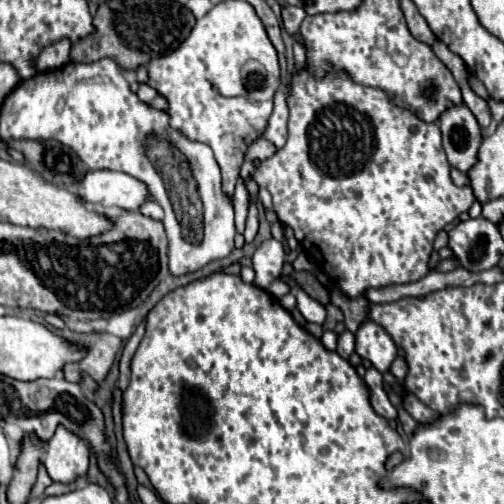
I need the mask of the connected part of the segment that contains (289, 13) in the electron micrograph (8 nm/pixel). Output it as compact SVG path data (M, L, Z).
M283 6L283 24L287 28L287 32L291 36L295 36L301 44L303 44L303 38L299 36L299 24L303 22L307 14L303 12L303 8L291 8L291 6Z

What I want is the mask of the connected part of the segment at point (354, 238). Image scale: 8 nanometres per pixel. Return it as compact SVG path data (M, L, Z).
M303 68L299 74L293 74L293 84L291 84L291 94L287 96L287 106L289 106L289 136L287 144L277 150L271 158L261 160L261 164L255 168L255 180L259 186L265 186L271 196L273 196L273 210L279 216L281 224L287 224L293 228L295 238L303 246L305 254L313 264L317 264L327 278L341 290L343 296L347 298L359 298L363 296L369 288L383 288L391 284L407 284L423 278L429 272L429 258L433 252L433 242L439 230L443 230L447 224L451 224L461 212L467 212L471 204L475 202L475 194L469 186L455 186L451 180L451 168L447 164L447 156L441 146L441 132L439 126L425 124L419 118L411 116L411 112L395 108L389 100L389 96L371 86L359 86L355 84L347 74L343 72L329 72L323 80L317 80L311 76L307 68Z

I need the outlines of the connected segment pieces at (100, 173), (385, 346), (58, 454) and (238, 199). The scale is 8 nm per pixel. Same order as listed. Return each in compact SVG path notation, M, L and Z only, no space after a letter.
M91 170L77 184L77 194L95 208L123 208L139 212L141 204L149 200L149 188L141 180L111 170Z
M367 320L361 324L355 338L357 338L355 352L361 358L369 360L379 372L387 372L391 362L397 356L397 346L391 340L391 336L387 336L387 332L379 328L379 324L375 324L373 320Z
M57 428L55 436L47 442L43 464L53 482L71 484L77 478L85 478L89 470L89 448L79 436Z
M241 176L237 178L233 198L235 198L235 226L237 226L237 232L243 232L245 230L245 218L247 218L247 198L249 198L249 192L247 192L247 186L245 186Z

